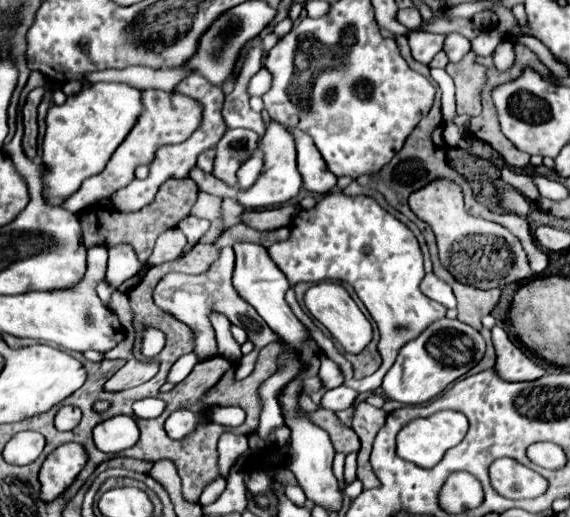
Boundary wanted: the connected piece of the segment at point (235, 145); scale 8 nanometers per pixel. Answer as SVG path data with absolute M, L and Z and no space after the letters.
M237 128L227 130L219 144L215 146L215 162L213 162L213 176L223 180L225 184L237 184L235 172L245 162L251 152L257 148L257 134L253 130Z

